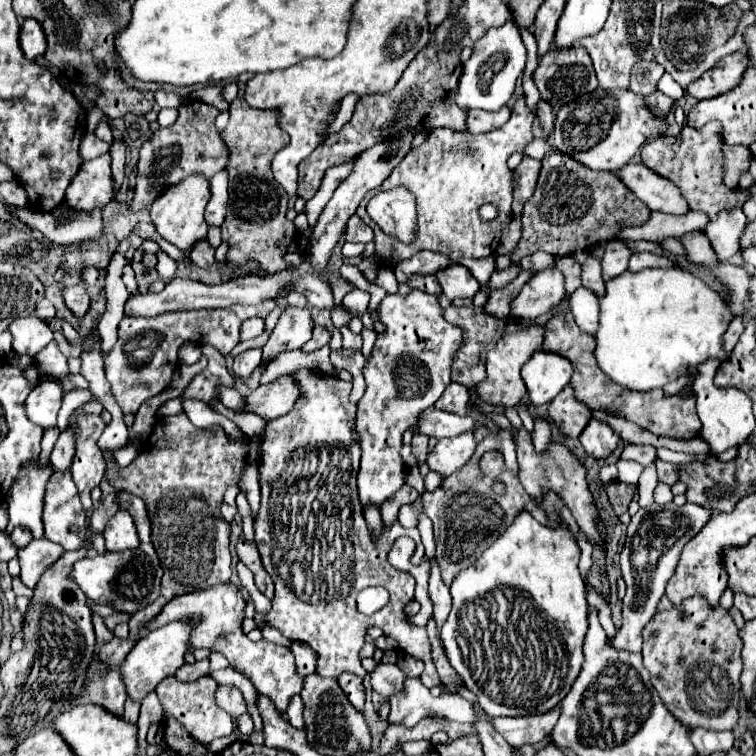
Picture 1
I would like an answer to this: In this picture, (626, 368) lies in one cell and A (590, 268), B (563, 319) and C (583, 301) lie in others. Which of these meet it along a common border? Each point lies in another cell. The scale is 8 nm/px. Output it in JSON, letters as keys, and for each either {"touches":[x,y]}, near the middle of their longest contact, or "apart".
{"A":{"touches":[604,290]},"B":{"touches":[611,379]},"C":{"touches":[598,316]}}

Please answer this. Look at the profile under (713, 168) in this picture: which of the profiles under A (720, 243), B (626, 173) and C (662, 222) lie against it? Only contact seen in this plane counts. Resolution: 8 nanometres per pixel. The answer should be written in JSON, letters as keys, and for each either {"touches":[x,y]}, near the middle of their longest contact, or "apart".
{"A":{"touches":[724,209]},"B":{"touches":[669,181]},"C":{"touches":[702,211]}}

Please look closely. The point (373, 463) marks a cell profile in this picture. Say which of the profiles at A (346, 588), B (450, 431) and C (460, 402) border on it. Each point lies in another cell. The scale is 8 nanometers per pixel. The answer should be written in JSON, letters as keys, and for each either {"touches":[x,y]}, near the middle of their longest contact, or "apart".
{"A":{"touches":[359,458]},"B":{"touches":[420,413]},"C":{"touches":[442,393]}}

